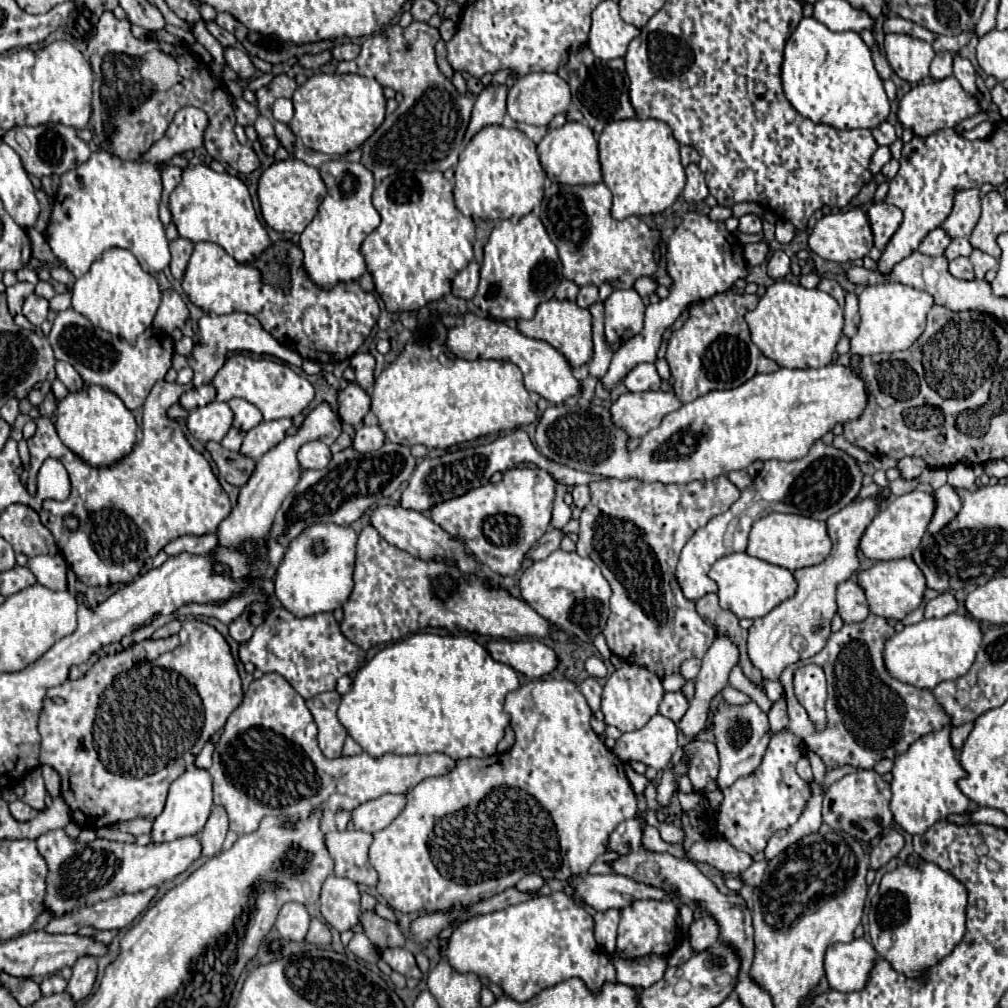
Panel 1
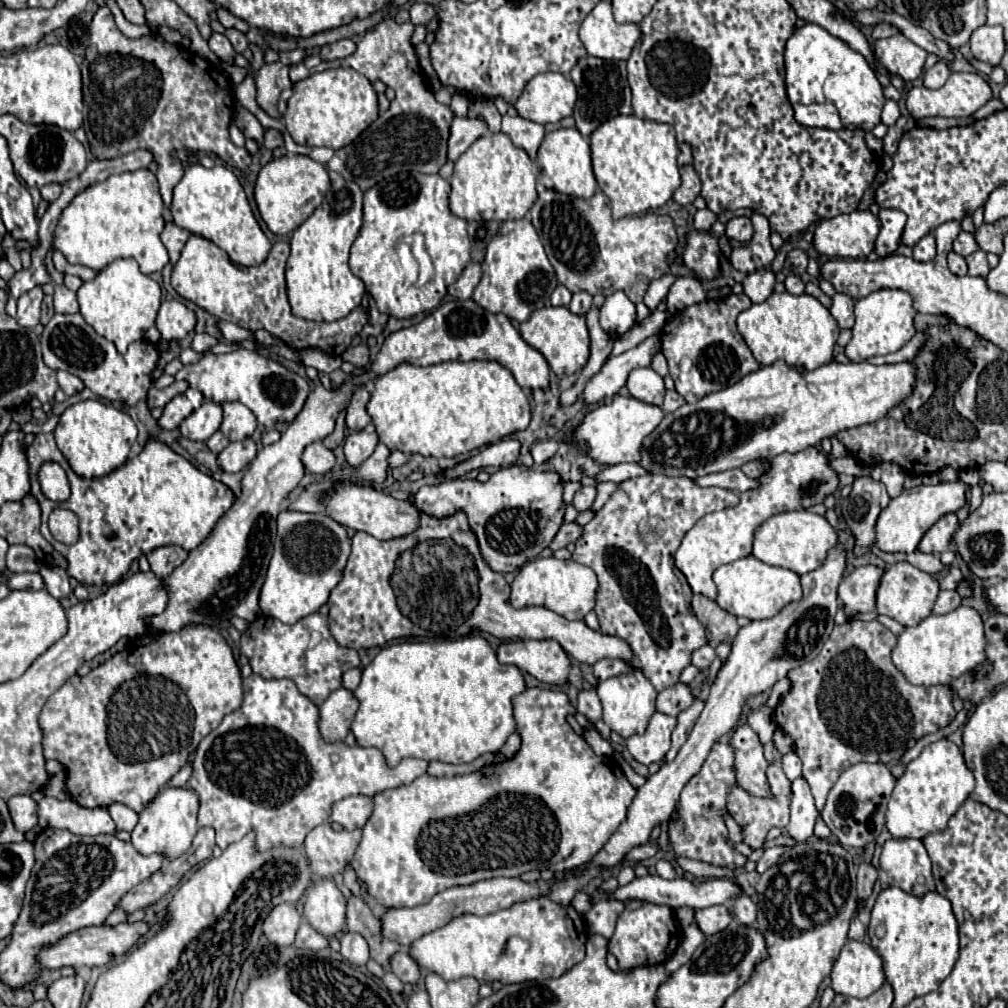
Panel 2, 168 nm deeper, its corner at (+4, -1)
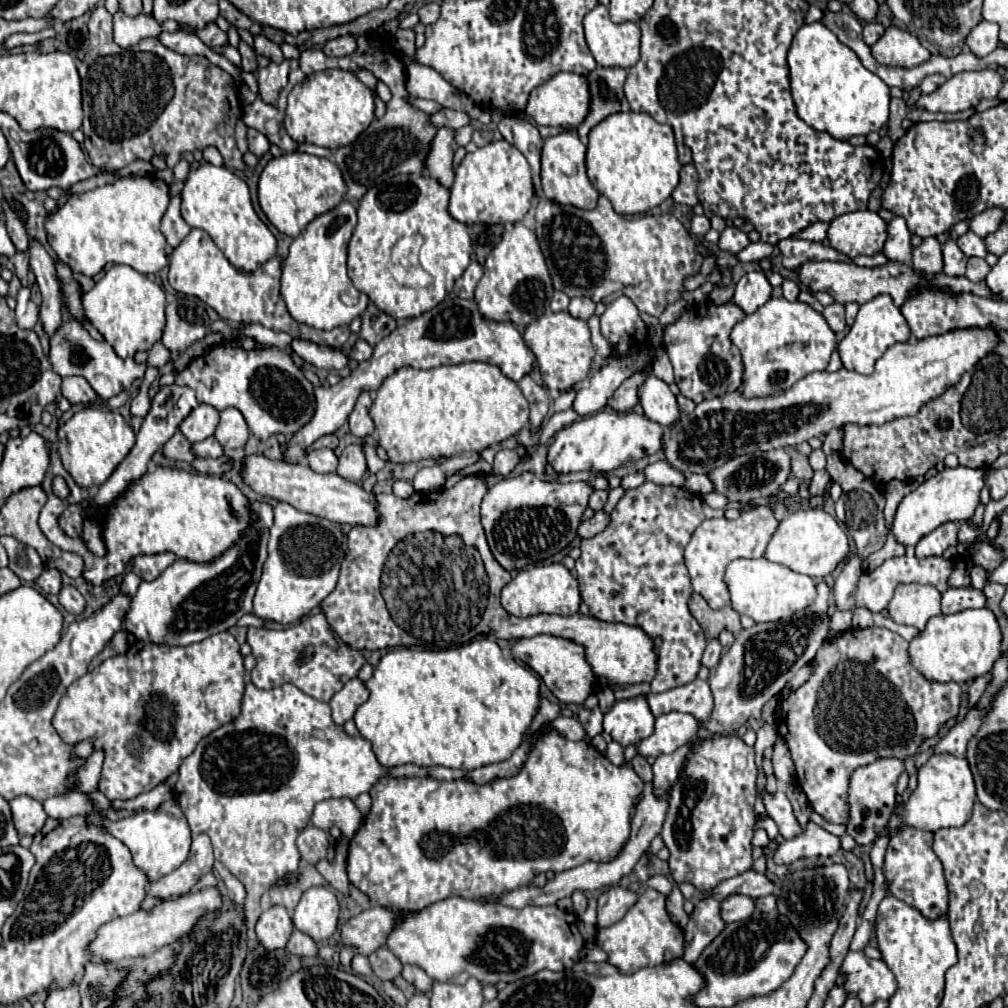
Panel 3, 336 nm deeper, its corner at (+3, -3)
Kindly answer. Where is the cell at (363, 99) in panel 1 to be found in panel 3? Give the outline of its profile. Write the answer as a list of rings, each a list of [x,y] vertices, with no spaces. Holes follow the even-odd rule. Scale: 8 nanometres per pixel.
[[[326,69],[326,71],[306,75],[304,81],[300,81],[298,85],[292,87],[292,91],[288,95],[286,117],[284,117],[286,131],[294,141],[314,143],[314,145],[330,147],[330,149],[338,149],[338,147],[354,143],[356,137],[372,121],[374,121],[374,93],[352,71],[342,71],[342,69]]]

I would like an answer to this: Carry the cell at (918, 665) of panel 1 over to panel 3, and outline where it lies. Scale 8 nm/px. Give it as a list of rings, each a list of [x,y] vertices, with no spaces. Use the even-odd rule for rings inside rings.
[[[986,607],[982,609],[966,609],[954,615],[938,615],[932,617],[926,629],[910,641],[910,659],[912,665],[930,681],[956,681],[964,683],[986,675],[994,661],[1000,657],[1002,649],[1002,633],[994,613]]]

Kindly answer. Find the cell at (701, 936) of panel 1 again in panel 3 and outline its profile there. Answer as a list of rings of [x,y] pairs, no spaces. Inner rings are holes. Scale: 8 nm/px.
[[[730,895],[722,901],[722,919],[726,923],[748,919],[756,911],[756,899],[750,895]]]

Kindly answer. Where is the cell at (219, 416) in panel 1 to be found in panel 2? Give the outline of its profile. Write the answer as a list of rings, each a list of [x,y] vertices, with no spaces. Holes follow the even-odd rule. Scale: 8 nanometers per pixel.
[[[205,401],[199,409],[195,409],[183,421],[183,425],[179,425],[179,429],[183,427],[183,437],[185,439],[207,441],[221,427],[221,421],[223,421],[221,405],[213,403],[213,401]]]

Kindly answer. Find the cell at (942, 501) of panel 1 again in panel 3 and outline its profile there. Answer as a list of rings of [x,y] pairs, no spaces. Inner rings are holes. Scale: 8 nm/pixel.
[[[944,523],[942,527],[936,527],[932,533],[924,535],[916,543],[916,557],[932,557],[942,555],[950,545],[956,545],[958,541],[958,525],[956,523]]]

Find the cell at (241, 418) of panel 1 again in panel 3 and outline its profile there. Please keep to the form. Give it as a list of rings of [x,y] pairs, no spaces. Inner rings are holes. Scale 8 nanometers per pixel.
[[[224,409],[220,411],[220,423],[216,427],[214,437],[218,443],[222,443],[224,449],[238,449],[244,447],[248,441],[250,429],[238,409]]]

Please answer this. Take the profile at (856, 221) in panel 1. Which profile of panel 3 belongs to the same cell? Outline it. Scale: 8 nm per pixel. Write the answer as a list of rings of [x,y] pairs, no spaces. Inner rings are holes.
[[[870,209],[844,213],[838,219],[834,219],[828,229],[830,247],[838,249],[840,253],[852,259],[856,255],[880,253],[886,237],[888,237],[886,221]]]

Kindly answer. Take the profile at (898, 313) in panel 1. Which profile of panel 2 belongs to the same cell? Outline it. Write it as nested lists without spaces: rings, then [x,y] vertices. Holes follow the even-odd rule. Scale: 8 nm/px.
[[[879,289],[869,293],[855,303],[853,339],[845,347],[845,355],[851,361],[865,361],[873,355],[887,355],[899,351],[917,333],[913,325],[915,313],[917,311],[913,309],[913,297],[901,289]]]

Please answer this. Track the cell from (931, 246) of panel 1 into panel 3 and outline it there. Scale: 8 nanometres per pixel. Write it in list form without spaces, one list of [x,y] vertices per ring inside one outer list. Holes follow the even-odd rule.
[[[926,237],[922,245],[914,249],[912,267],[926,273],[942,273],[942,245],[936,237]]]

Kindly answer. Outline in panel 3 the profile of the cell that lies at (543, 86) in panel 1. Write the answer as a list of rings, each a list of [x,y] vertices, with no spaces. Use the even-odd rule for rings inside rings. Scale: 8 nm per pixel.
[[[558,73],[544,85],[536,87],[530,93],[526,115],[530,115],[538,125],[552,125],[552,127],[564,127],[572,129],[586,119],[590,111],[590,89],[586,83],[584,75],[574,75],[574,73]]]

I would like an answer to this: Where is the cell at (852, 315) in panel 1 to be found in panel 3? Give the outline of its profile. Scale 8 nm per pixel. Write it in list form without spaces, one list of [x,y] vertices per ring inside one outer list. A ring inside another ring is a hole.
[[[832,303],[832,305],[828,305],[826,309],[824,309],[824,319],[826,319],[826,323],[830,325],[830,329],[834,331],[834,333],[840,333],[840,331],[844,331],[844,327],[846,327],[846,319],[844,319],[844,305],[840,305],[840,303]]]

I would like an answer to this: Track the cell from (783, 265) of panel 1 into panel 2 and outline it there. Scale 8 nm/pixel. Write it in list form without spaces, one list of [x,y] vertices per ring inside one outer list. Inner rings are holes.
[[[759,269],[743,281],[743,291],[753,303],[763,303],[771,293],[775,285],[775,273],[771,269]]]

